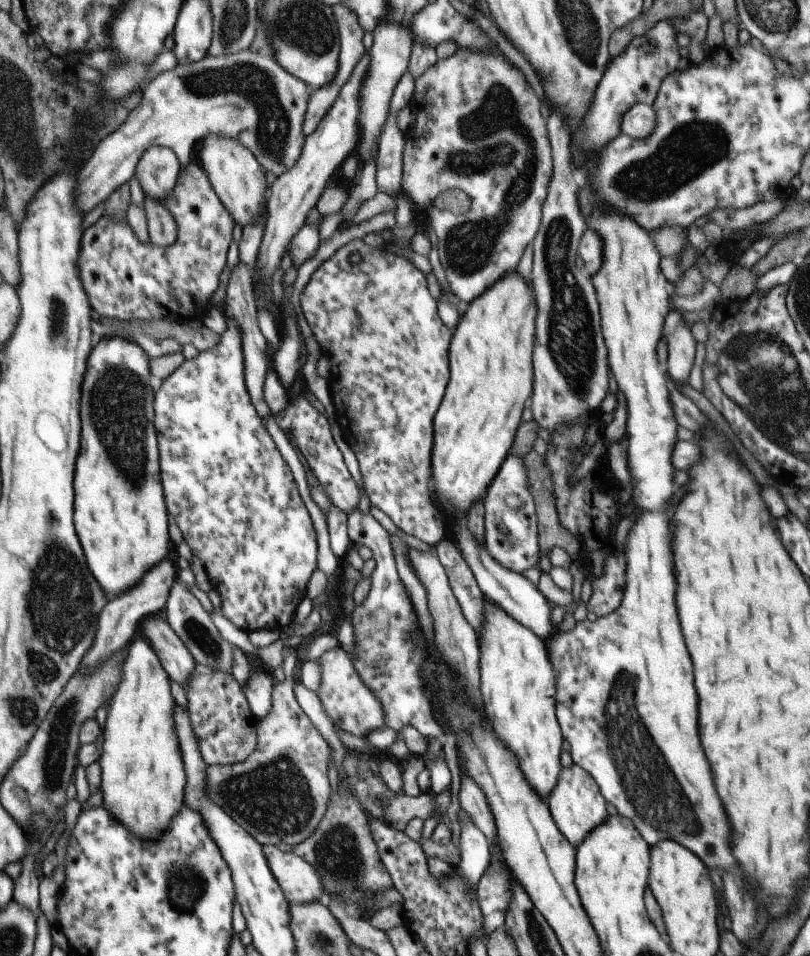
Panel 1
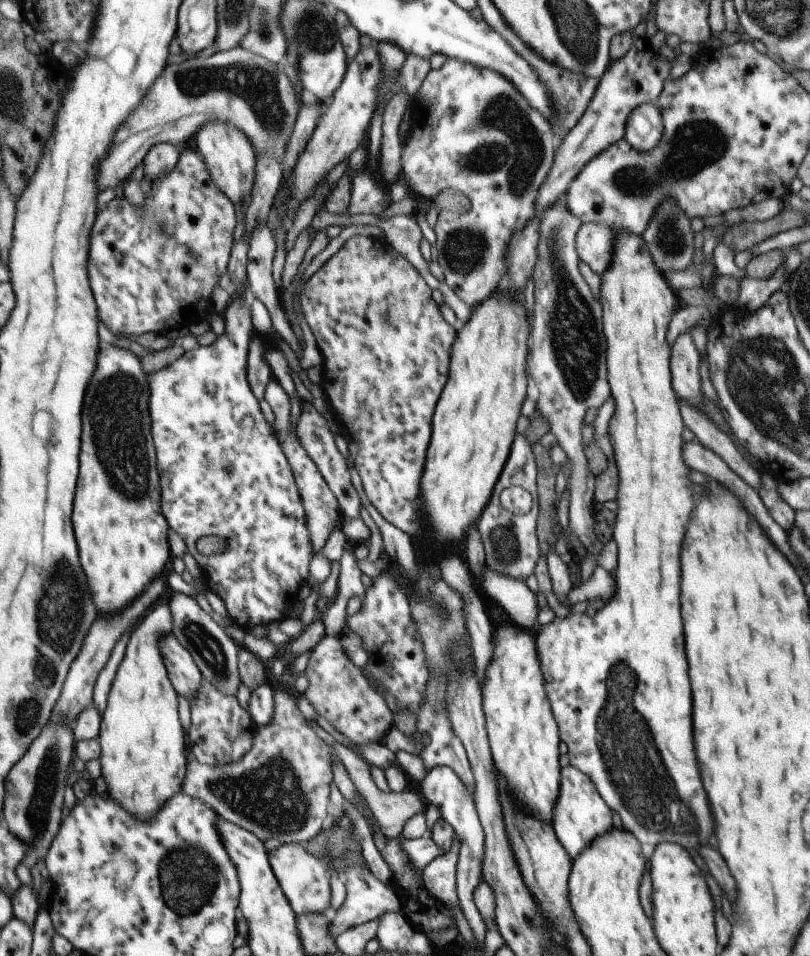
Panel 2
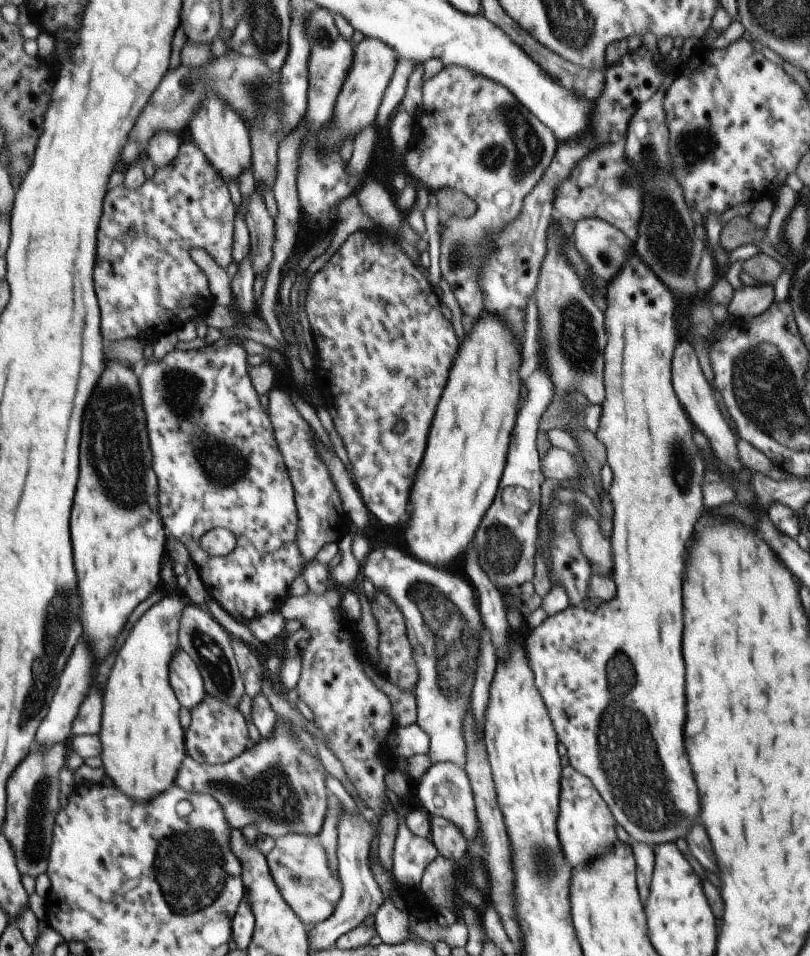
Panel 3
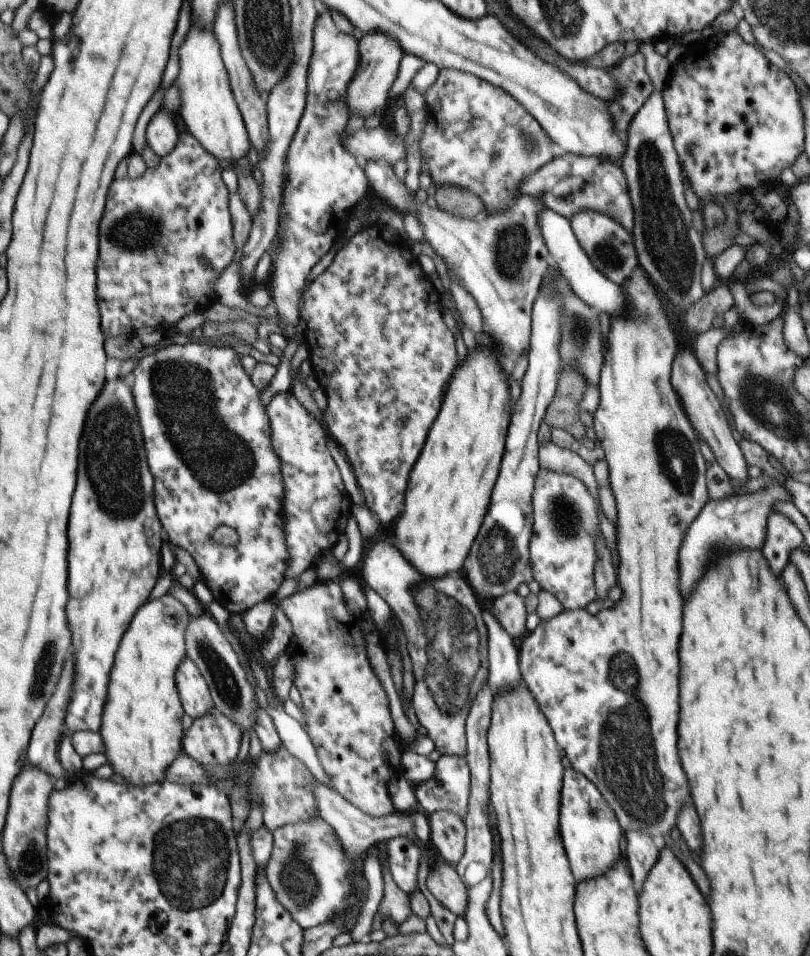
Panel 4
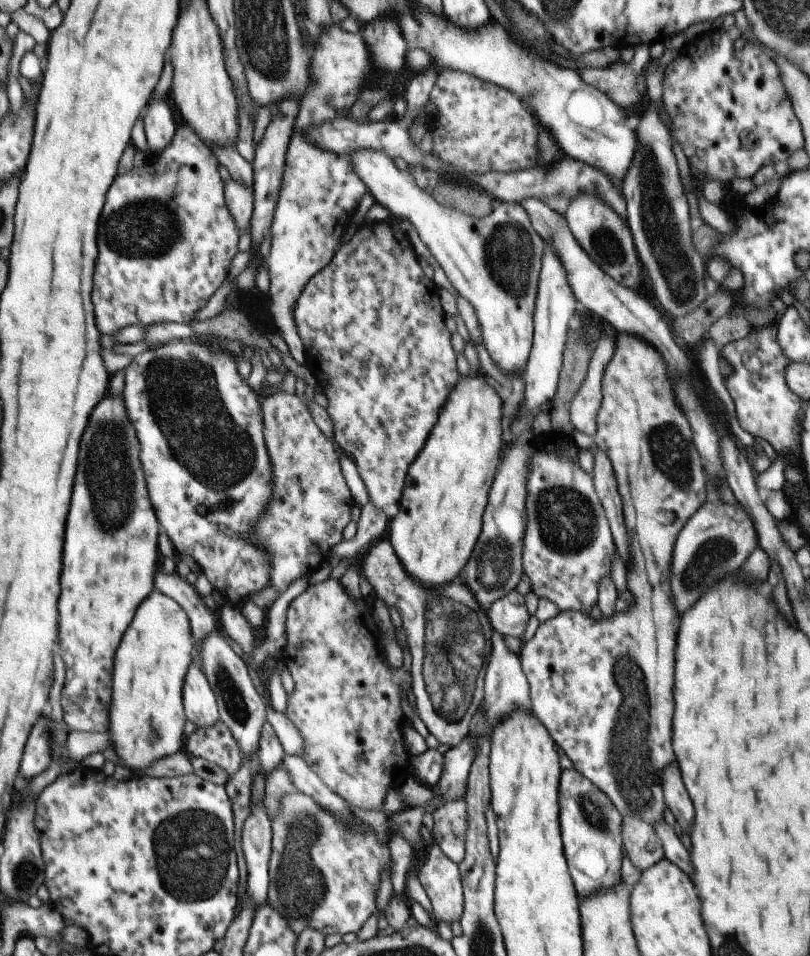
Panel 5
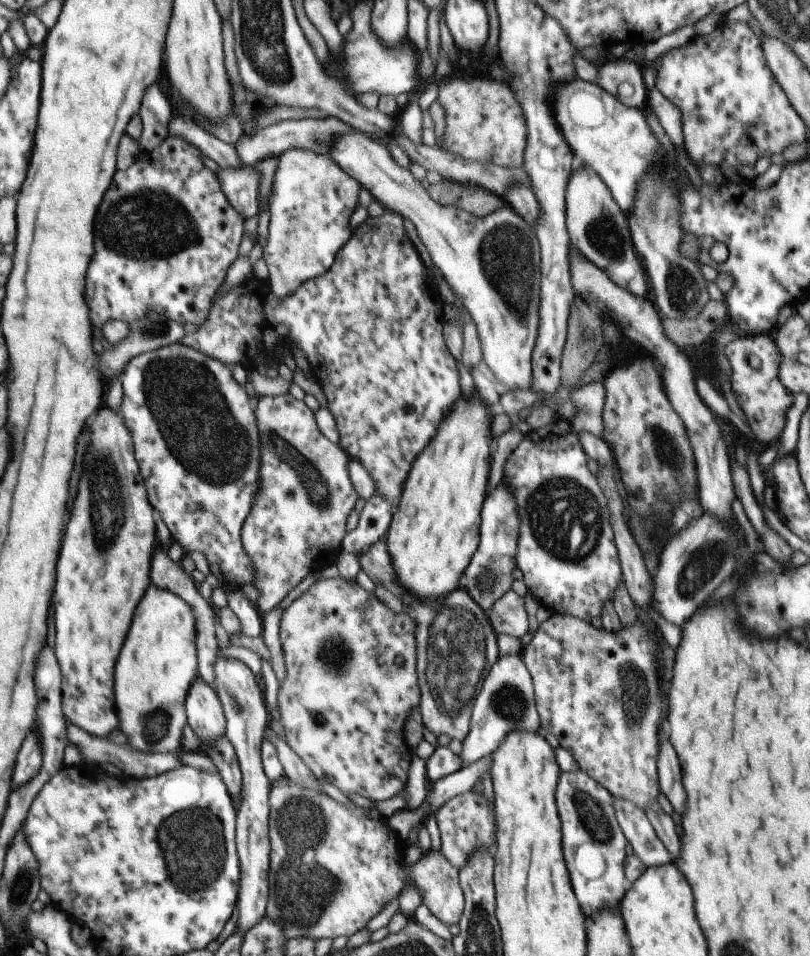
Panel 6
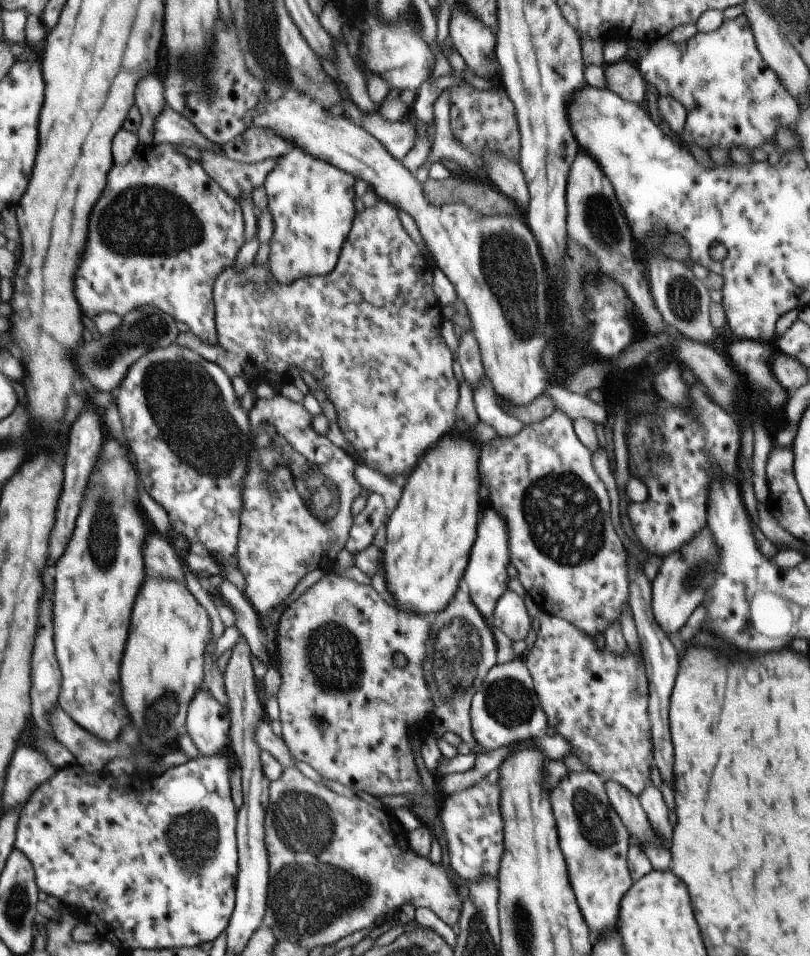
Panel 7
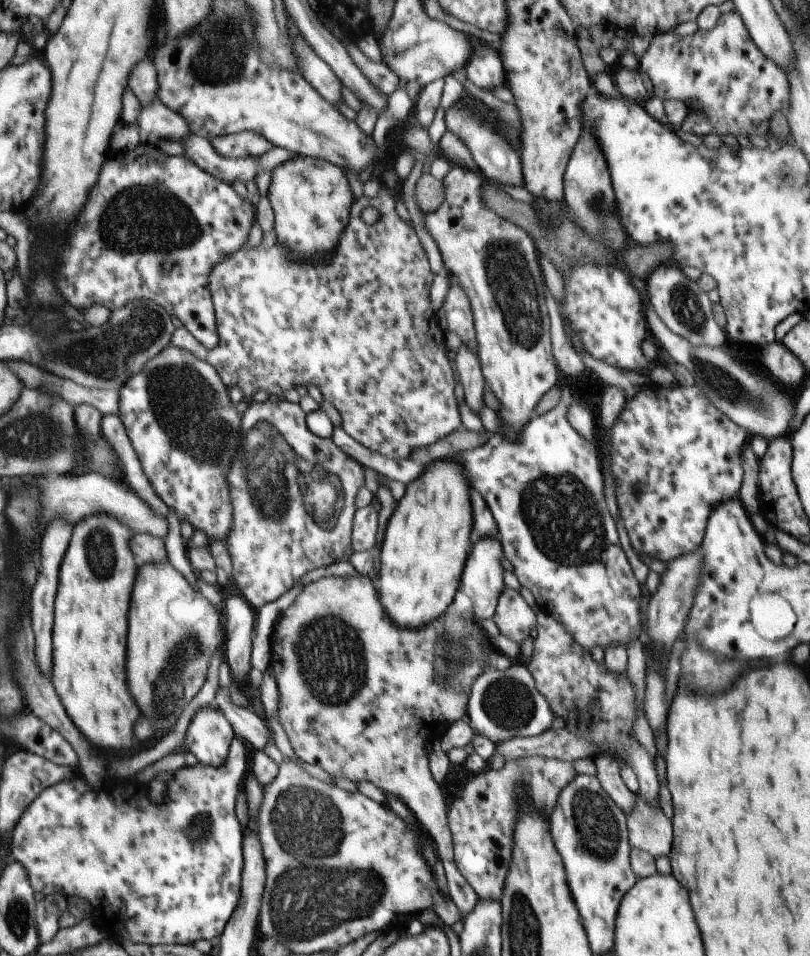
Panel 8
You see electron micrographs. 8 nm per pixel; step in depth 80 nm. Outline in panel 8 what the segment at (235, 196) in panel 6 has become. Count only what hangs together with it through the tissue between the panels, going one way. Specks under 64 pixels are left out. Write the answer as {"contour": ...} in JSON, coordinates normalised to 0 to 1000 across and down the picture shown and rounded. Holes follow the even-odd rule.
{"contour":[[[233,138],[233,140],[226,144],[223,152],[227,157],[226,161],[231,166],[236,167],[236,169],[244,176],[248,176],[248,178],[253,178],[256,182],[260,182],[263,186],[268,186],[268,188],[273,188],[273,190],[280,190],[280,192],[286,192],[290,188],[305,191],[314,188],[315,184],[317,184],[322,178],[337,178],[340,174],[348,172],[352,167],[357,167],[359,163],[364,163],[364,161],[354,159],[352,155],[338,154],[335,155],[332,159],[325,159],[323,163],[316,165],[294,164],[285,166],[267,161],[258,147],[253,144],[248,144],[248,142],[243,142],[243,140],[238,140],[238,138]]]}

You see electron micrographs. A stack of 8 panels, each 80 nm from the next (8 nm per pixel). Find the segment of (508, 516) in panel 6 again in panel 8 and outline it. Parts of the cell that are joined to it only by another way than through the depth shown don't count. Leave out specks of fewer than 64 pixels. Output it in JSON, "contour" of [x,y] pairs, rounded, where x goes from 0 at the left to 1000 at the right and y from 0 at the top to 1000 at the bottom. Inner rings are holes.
{"contour":[[[594,563],[577,582],[569,600],[569,619],[581,629],[581,642],[588,649],[605,647],[614,626],[622,615],[615,563]]]}

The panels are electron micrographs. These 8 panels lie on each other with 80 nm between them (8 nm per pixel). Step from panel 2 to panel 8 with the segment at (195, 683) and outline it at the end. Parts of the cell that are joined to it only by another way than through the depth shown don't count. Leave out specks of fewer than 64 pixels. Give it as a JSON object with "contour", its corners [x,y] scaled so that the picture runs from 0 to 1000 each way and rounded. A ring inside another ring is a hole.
{"contour":[[[258,737],[243,743],[228,766],[226,781],[251,801],[273,801],[280,795],[289,767],[270,743]]]}

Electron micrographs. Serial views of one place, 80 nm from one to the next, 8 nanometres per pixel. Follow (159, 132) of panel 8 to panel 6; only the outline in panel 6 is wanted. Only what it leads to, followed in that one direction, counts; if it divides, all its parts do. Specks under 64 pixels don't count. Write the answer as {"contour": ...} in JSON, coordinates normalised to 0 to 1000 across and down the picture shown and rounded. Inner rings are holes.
{"contour":[[[214,122],[207,130],[207,140],[226,143],[241,152],[251,163],[267,169],[273,177],[295,177],[300,174],[286,151],[258,140],[248,131],[228,122]]]}

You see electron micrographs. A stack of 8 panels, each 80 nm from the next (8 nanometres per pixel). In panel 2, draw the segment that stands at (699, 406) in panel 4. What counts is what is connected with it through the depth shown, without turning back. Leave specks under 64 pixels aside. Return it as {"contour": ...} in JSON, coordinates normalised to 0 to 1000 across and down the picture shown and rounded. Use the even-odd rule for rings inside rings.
{"contour":[[[851,347],[841,348],[831,358],[827,366],[826,389],[828,404],[838,416],[851,421],[853,425],[863,425],[862,379],[863,370],[853,357]]]}

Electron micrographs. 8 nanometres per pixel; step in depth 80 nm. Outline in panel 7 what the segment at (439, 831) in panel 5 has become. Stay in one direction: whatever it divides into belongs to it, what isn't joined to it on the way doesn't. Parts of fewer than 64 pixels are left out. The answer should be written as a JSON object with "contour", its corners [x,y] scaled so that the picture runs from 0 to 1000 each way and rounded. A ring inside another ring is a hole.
{"contour":[[[594,815],[586,822],[572,825],[569,828],[554,832],[541,847],[541,860],[549,878],[549,887],[553,897],[553,906],[562,912],[563,916],[573,922],[583,922],[596,915],[606,915],[612,918],[614,907],[620,884],[620,858],[617,845],[615,844],[616,825],[612,819],[601,820]]]}

